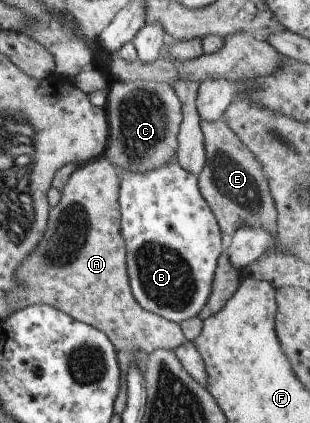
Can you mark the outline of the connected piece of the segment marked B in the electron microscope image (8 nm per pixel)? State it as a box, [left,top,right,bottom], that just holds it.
[117,161,222,325]

